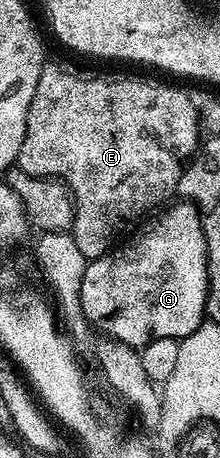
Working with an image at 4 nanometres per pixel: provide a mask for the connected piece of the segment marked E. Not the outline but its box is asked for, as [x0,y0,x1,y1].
[16,61,202,260]

